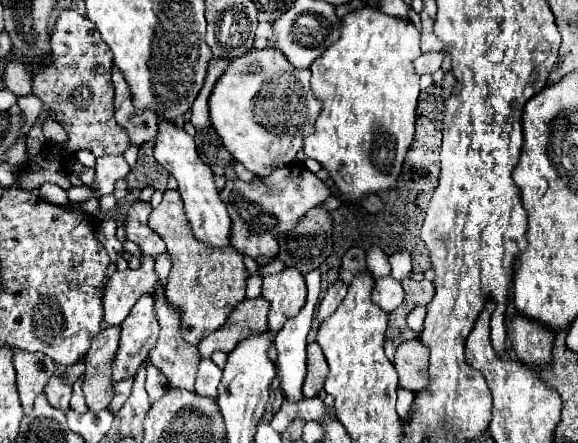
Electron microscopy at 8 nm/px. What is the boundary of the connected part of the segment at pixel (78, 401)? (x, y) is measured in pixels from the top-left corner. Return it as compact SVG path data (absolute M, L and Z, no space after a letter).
M78 378L74 382L74 392L72 392L72 400L70 400L70 408L76 412L86 412L88 406L84 402L84 394L82 394L82 378Z

